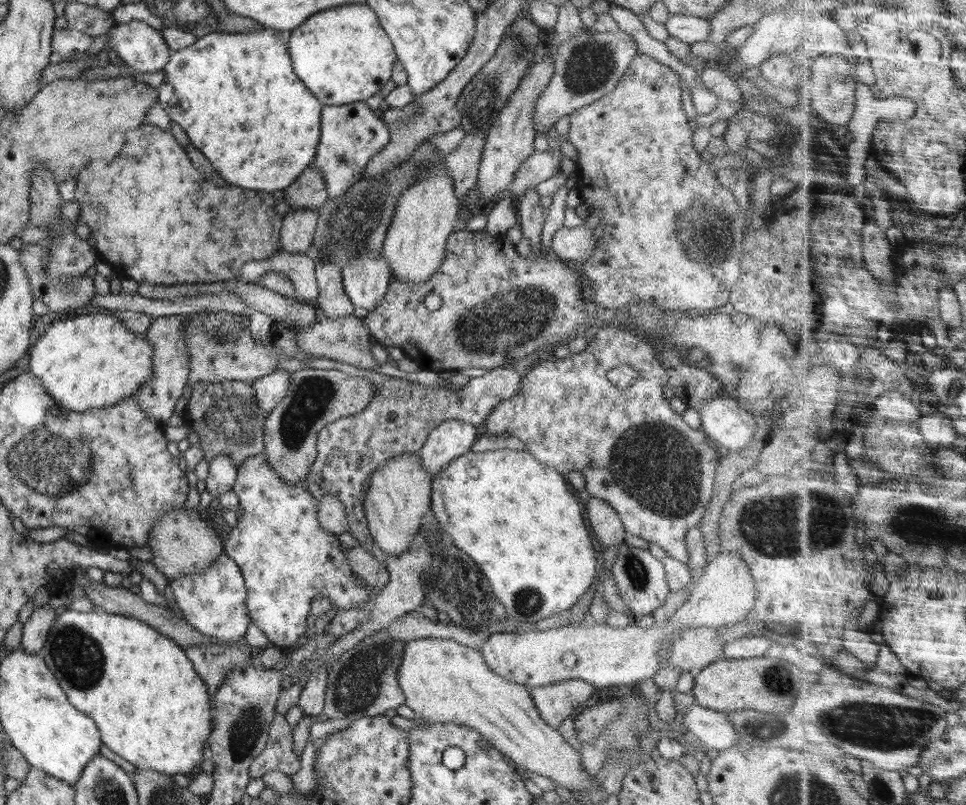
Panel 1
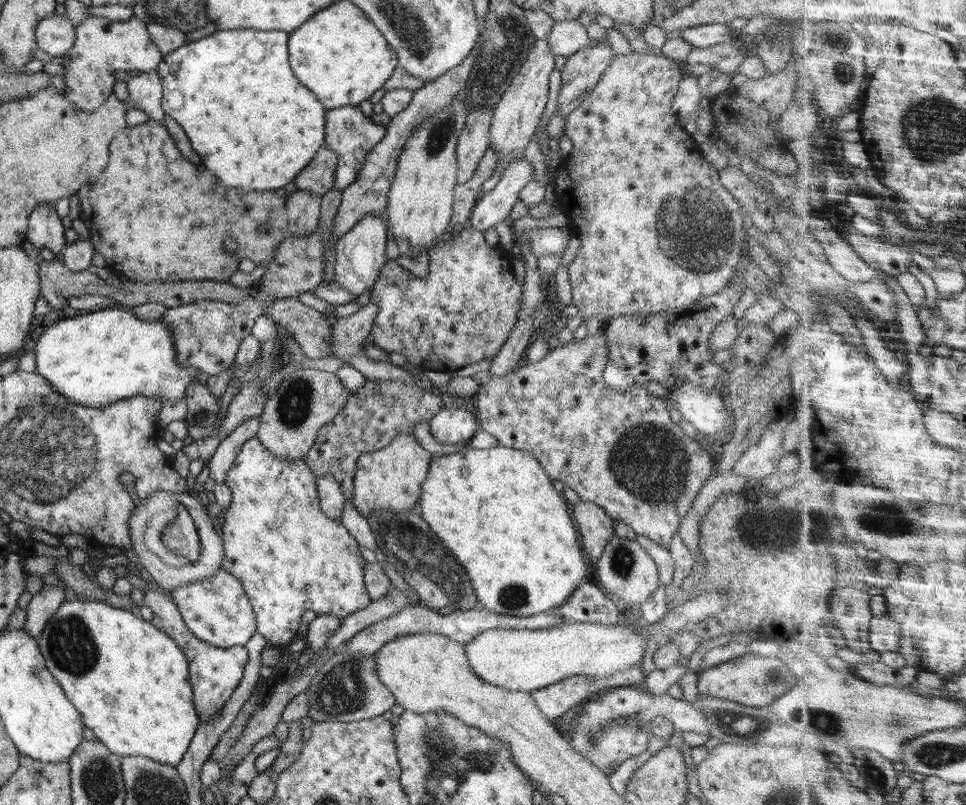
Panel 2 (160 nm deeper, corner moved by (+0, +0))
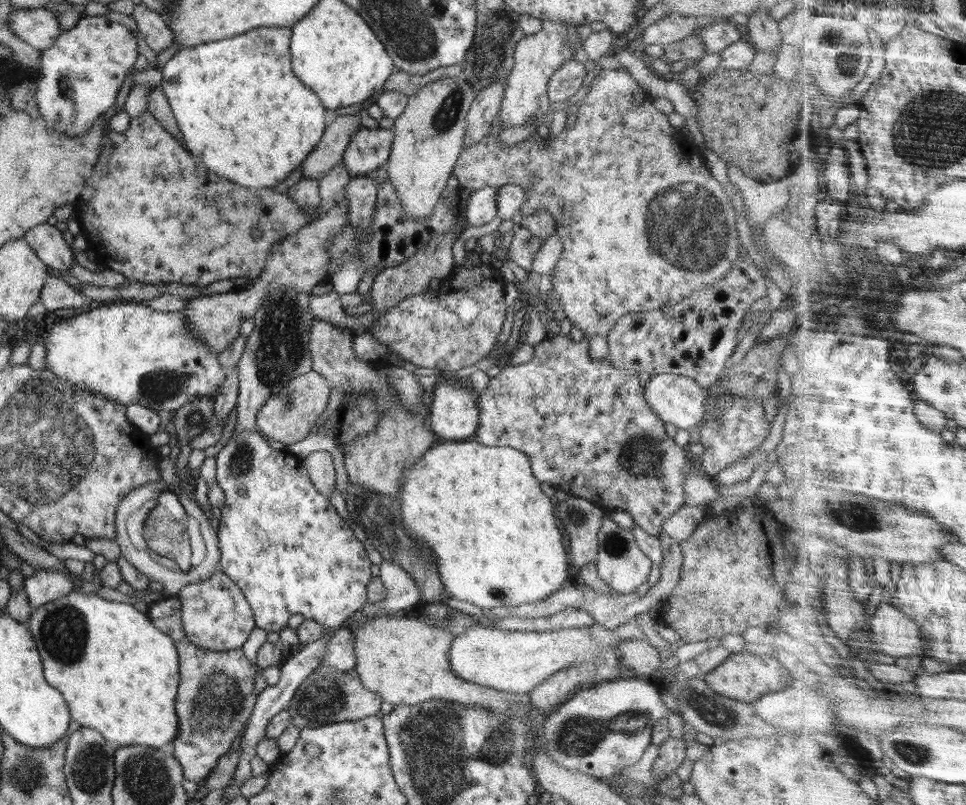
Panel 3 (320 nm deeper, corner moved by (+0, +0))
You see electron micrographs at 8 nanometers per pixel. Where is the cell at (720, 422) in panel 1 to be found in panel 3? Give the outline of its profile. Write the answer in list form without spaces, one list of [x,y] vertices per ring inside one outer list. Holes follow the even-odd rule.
[[[670,373],[651,375],[643,389],[648,406],[665,424],[674,424],[678,429],[688,430],[691,426],[698,426],[704,422],[706,414],[709,414],[710,398],[707,396],[711,395],[711,392],[702,388],[694,379]]]

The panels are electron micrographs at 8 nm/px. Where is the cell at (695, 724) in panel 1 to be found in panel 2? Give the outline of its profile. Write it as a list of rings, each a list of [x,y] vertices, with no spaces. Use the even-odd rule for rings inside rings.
[[[640,686],[610,687],[602,691],[599,698],[590,699],[579,716],[575,719],[574,728],[569,731],[569,743],[582,757],[588,759],[601,771],[611,768],[613,764],[621,764],[633,757],[638,757],[650,746],[653,746],[653,733],[650,721],[656,716],[663,716],[673,723],[681,732],[696,732],[711,738],[704,713],[691,702],[677,699],[668,693],[653,695],[648,691],[640,691]]]

